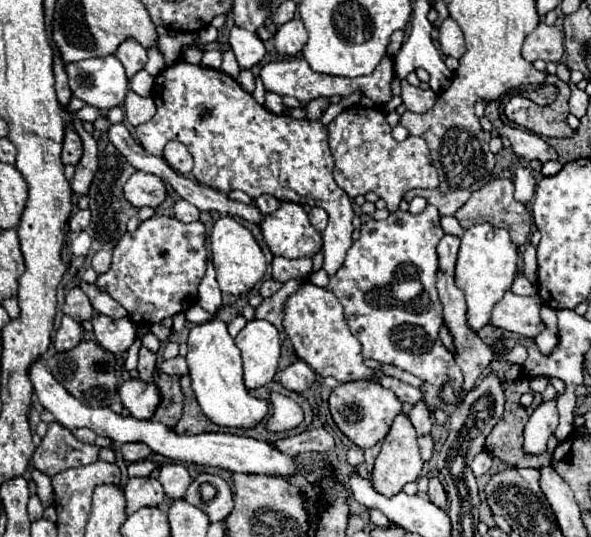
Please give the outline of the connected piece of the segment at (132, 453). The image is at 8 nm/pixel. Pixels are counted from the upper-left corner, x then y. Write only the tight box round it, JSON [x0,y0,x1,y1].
[121,443,151,463]

